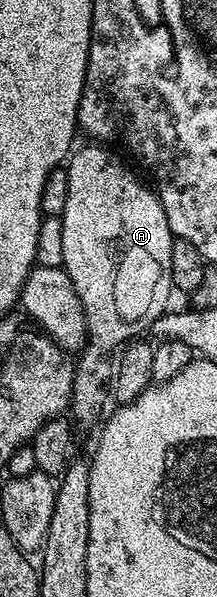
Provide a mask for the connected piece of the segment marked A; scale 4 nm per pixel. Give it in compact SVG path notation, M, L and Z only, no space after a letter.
M85 143L81 150L78 148L76 152L68 158L67 168L65 169L67 177L67 199L66 206L60 215L62 229L62 266L65 274L71 279L71 283L75 287L75 291L81 300L81 306L85 312L85 328L87 330L87 340L84 349L80 350L79 356L75 361L73 371L73 394L69 400L68 412L73 413L72 420L78 421L81 425L98 424L97 416L101 413L101 408L105 405L105 397L107 401L107 390L111 385L111 361L109 365L109 352L120 350L126 343L140 338L144 331L152 330L153 325L161 318L163 310L166 308L165 300L168 299L169 293L174 292L173 280L171 279L171 251L173 250L174 236L171 227L167 223L167 215L163 211L163 203L157 198L156 192L148 184L145 185L141 181L137 181L137 177L112 153L112 148L106 147L101 143Z

